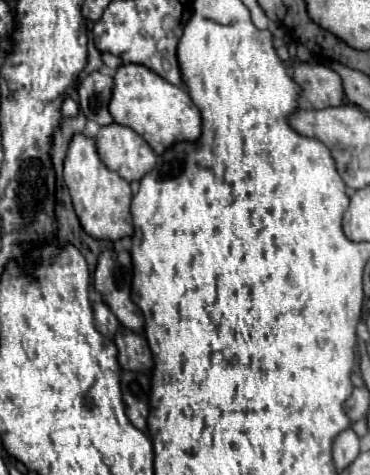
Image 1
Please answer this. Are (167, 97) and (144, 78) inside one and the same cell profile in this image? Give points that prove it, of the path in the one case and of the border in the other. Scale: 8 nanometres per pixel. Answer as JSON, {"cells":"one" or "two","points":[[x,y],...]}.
{"cells":"one","points":[[155,88]]}

